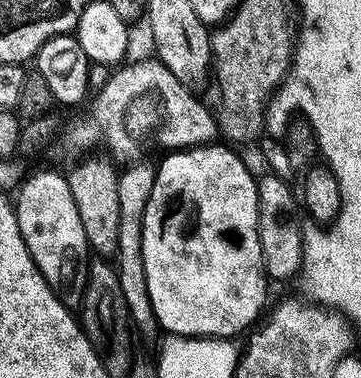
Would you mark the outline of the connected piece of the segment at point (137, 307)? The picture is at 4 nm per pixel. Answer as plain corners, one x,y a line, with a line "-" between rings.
144,161
137,162
128,172
120,175
118,201
122,201
122,226
118,229
118,274
122,285
122,297
126,297
128,318
137,332
152,339
161,334
160,322
154,313
154,305
150,301
150,285
146,285
146,265
142,257
142,241
144,240
144,218
146,205
150,205
150,197
154,193
157,168
147,167

